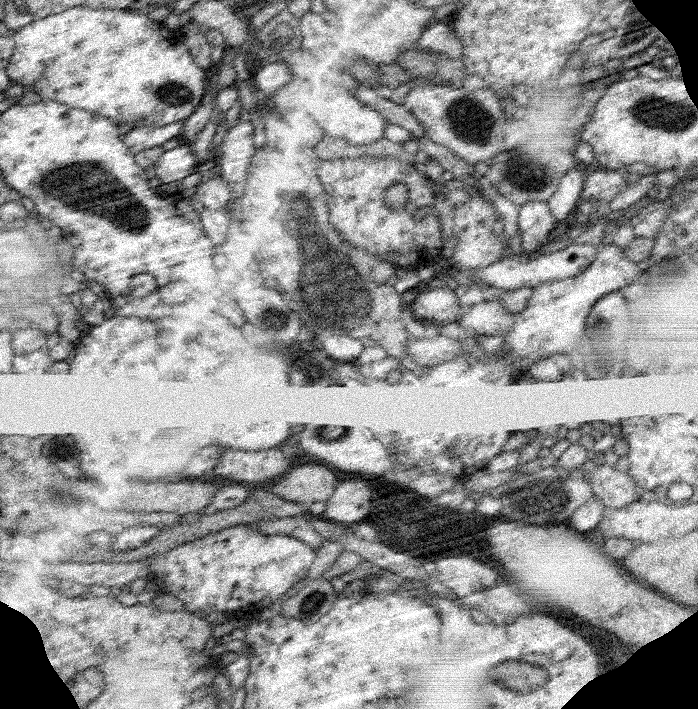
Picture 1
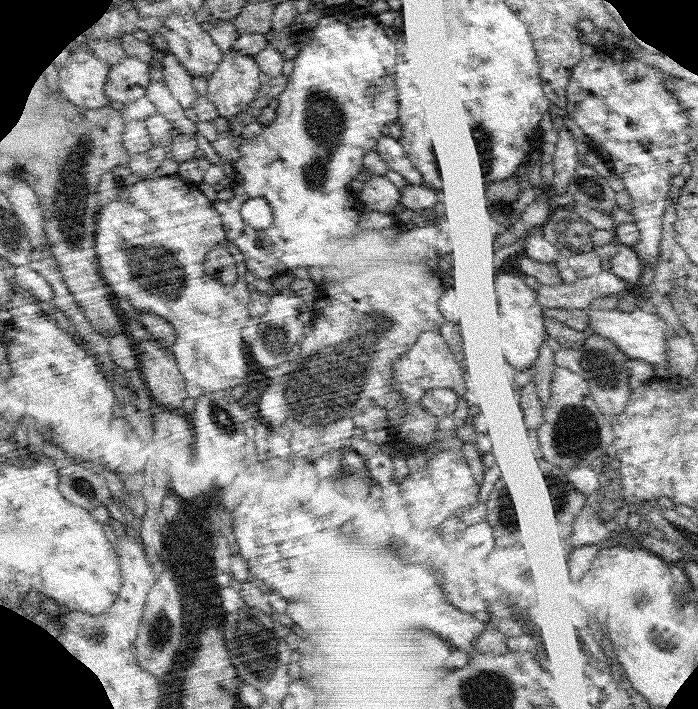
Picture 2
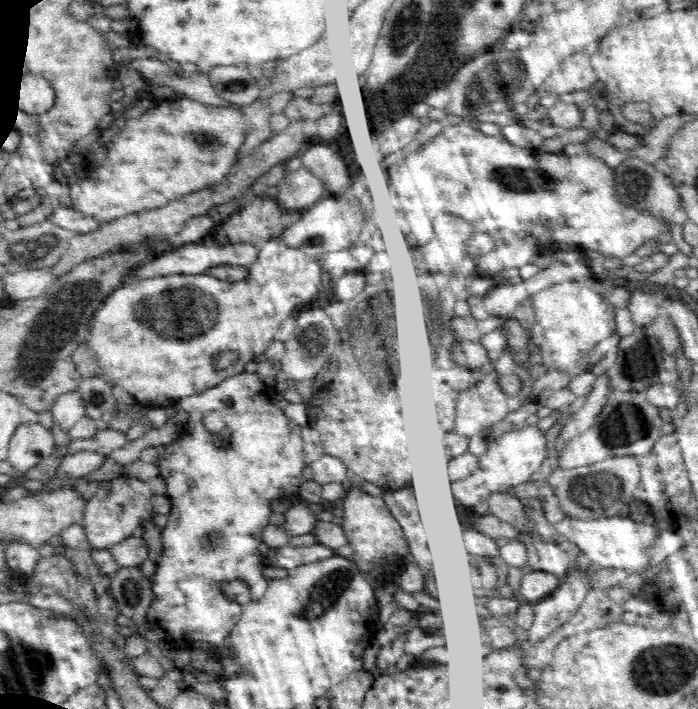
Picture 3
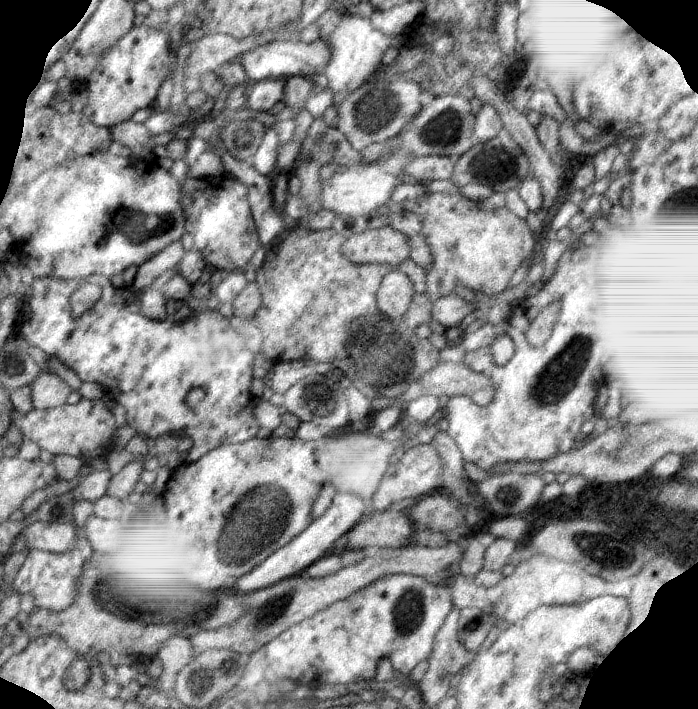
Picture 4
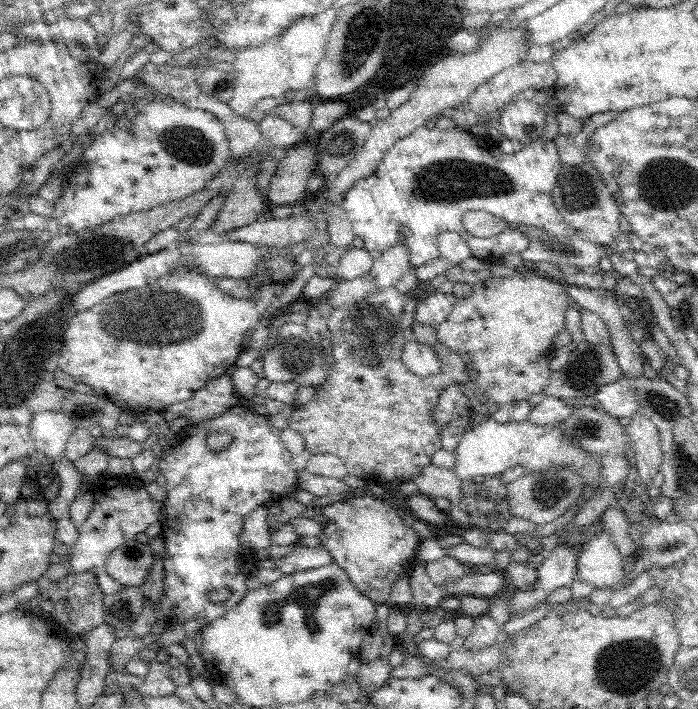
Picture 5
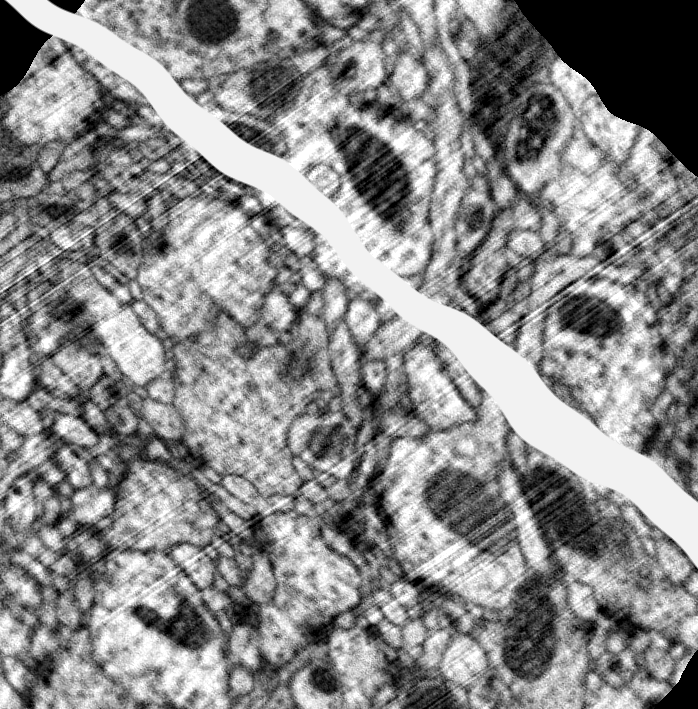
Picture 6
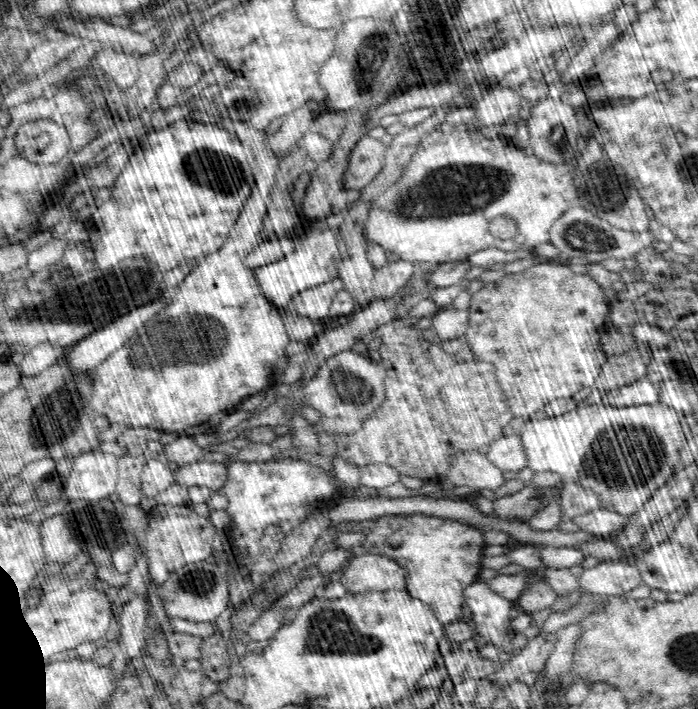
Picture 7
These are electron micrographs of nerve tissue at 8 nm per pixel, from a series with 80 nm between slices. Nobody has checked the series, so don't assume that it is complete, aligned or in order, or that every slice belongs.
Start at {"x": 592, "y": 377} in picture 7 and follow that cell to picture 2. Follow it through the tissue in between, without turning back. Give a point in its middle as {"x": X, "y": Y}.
{"x": 444, "y": 485}

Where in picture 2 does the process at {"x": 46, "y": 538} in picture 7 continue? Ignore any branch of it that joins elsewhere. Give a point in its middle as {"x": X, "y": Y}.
{"x": 126, "y": 82}

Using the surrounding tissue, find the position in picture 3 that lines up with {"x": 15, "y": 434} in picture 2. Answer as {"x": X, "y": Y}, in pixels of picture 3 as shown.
{"x": 139, "y": 82}

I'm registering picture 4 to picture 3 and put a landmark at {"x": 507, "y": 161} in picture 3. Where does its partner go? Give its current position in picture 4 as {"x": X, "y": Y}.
{"x": 571, "y": 390}

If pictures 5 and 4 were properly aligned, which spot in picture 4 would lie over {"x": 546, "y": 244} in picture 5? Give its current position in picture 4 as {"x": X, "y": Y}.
{"x": 561, "y": 273}

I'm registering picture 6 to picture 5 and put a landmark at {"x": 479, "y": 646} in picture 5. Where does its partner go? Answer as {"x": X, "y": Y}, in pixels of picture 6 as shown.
{"x": 18, "y": 500}

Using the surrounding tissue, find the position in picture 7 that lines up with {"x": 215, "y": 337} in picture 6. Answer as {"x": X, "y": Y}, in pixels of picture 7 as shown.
{"x": 493, "y": 377}

